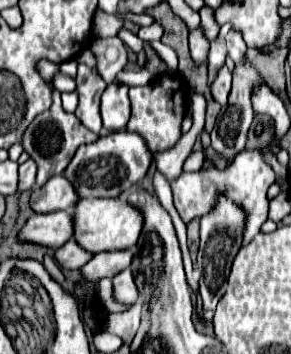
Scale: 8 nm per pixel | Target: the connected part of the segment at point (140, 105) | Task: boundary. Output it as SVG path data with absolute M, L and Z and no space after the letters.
M158 77L146 87L132 87L130 89L132 101L132 117L128 121L128 131L138 133L150 151L164 151L170 149L180 137L180 123L186 113L186 85L180 77Z

